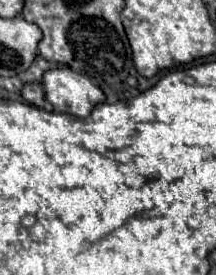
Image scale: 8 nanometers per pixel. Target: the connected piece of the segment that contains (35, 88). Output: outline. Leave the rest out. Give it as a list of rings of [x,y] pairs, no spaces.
[[[27,83],[23,87],[21,95],[23,95],[23,99],[27,99],[35,107],[43,107],[45,105],[45,91],[43,91],[43,87],[39,83]]]

